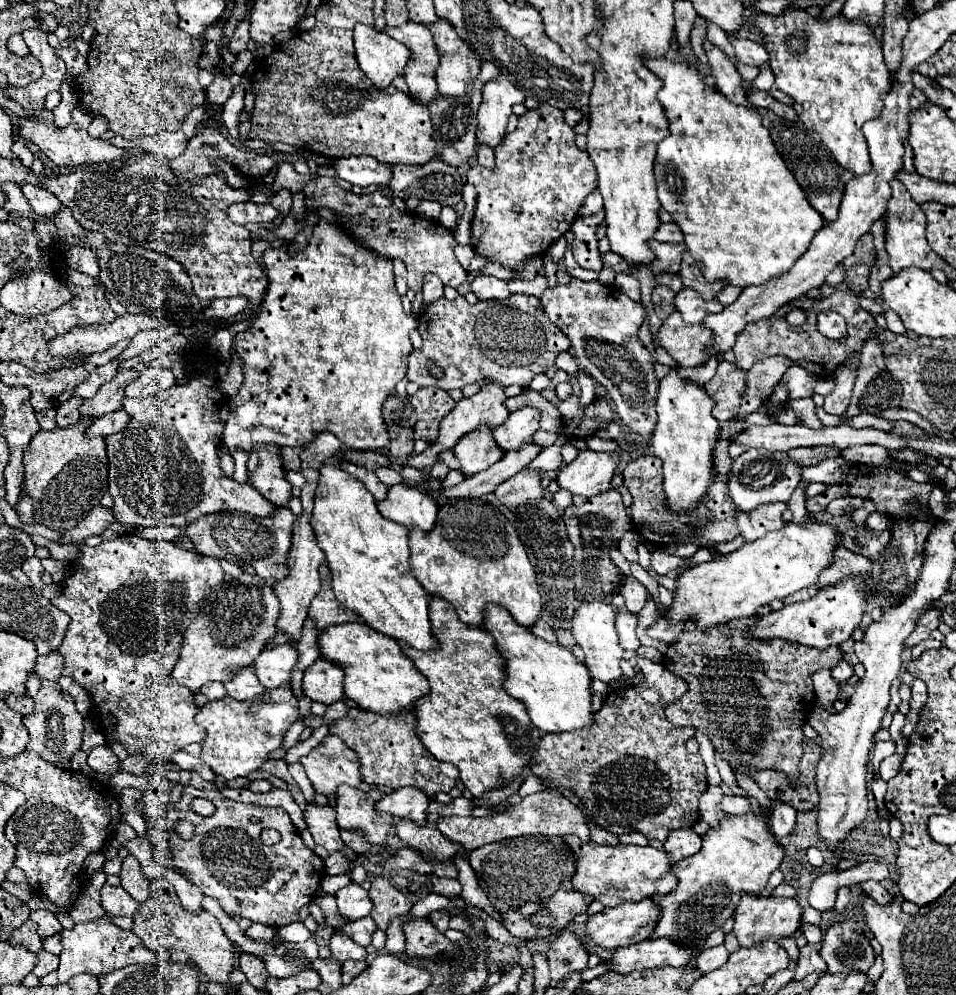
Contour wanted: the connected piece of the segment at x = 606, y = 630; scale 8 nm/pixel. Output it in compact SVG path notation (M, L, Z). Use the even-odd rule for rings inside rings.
M593 601L593 603L581 603L573 615L571 621L571 633L575 641L581 645L585 653L585 665L589 667L590 674L603 681L613 683L622 676L619 661L623 659L623 647L619 645L617 631L615 631L615 611L605 601Z

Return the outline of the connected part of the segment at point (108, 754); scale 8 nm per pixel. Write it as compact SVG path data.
M107 745L93 747L89 751L87 763L89 763L91 769L95 769L97 773L103 773L103 775L115 775L115 773L119 773L119 759L111 751L111 747L107 747Z

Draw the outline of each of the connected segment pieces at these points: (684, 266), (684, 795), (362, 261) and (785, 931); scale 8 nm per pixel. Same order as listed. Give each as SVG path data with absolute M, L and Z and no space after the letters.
M685 251L683 253L683 257L681 257L681 269L679 269L679 277L681 277L681 281L683 281L683 285L685 287L691 287L691 289L695 289L703 299L713 299L721 289L723 289L723 285L721 283L709 283L703 275L701 275L701 269L697 267L697 263L695 263L695 259Z
M637 657L635 663L637 669L643 671L645 681L635 687L611 691L603 707L595 713L597 723L593 727L573 733L543 735L531 771L551 791L559 791L561 787L573 791L579 799L579 805L583 807L585 817L591 819L597 827L613 835L637 831L643 833L649 841L665 841L669 831L679 827L693 827L699 821L697 803L701 793L707 789L705 763L701 755L691 755L685 749L685 741L695 735L695 727L677 727L665 717L665 707L687 693L687 683L681 677L669 673L663 665L649 659Z
M321 209L319 211L319 223L311 235L311 241L307 243L307 247L291 257L287 253L287 245L289 241L295 237L297 231L301 231L303 223L295 223L295 219L291 215L285 217L283 225L272 233L284 240L281 249L267 249L263 253L263 261L265 267L269 271L269 287L267 287L267 295L263 299L263 311L253 319L251 327L243 333L237 333L235 337L235 349L241 355L245 367L243 367L243 385L237 391L235 397L229 399L229 407L231 407L231 415L227 419L227 427L223 433L223 449L227 453L235 453L235 451L251 451L255 445L259 443L271 443L271 445L307 445L313 441L313 437L317 437L323 431L333 433L343 445L353 447L353 449L383 449L389 445L391 437L387 433L387 425L383 421L383 401L387 401L387 397L391 397L395 393L395 385L405 377L407 373L407 355L411 351L411 341L409 341L409 331L417 327L417 319L413 315L407 315L401 307L401 299L395 291L393 263L387 257L375 255L369 249L363 249L361 245L355 245L353 239L349 239L347 235L341 233L341 229L337 229L337 219L329 209Z
M743 895L735 911L733 933L741 947L753 947L763 941L779 941L781 937L793 935L801 925L801 907L795 899L787 897L751 897Z

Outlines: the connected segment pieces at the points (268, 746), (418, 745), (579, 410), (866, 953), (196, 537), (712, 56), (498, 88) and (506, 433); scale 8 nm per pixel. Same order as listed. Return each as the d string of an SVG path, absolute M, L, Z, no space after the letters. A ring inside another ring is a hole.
M289 685L269 691L263 701L235 701L231 697L223 697L219 701L205 703L195 715L195 721L207 731L201 759L215 771L217 777L227 781L247 777L251 771L261 769L261 765L281 749L287 729L297 719L299 705Z
M363 711L361 717L357 719L351 717L337 719L333 725L329 725L329 735L341 737L347 747L359 753L361 773L365 777L365 783L387 785L391 789L411 785L423 789L429 797L433 797L439 791L449 793L459 781L459 771L455 765L439 761L431 757L431 753L427 753L427 747L419 741L415 725L417 721L415 715L411 715L411 711L389 719Z
M561 369L553 373L551 385L543 391L543 397L549 399L549 403L553 403L561 411L563 431L571 439L587 439L587 437L595 435L601 425L611 423L615 417L607 399L595 399L593 403L583 407L583 405L579 405L579 393L581 393L581 389L577 385L577 379ZM561 381L567 381L573 385L573 395L565 401L557 399L557 395L555 395L555 385Z
M845 917L825 931L821 957L831 975L867 973L875 961L875 949L863 935L857 919Z
M279 507L271 517L253 517L239 511L223 511L201 517L185 527L185 535L195 543L201 555L227 559L235 565L249 565L263 581L281 581L287 577L287 553L295 525L295 515L287 507Z
M705 41L705 53L709 57L709 67L711 67L711 75L717 79L717 89L723 93L723 97L735 105L749 105L747 101L747 93L743 89L743 81L735 69L735 65L727 59L727 55L717 49L715 45L711 45L709 41Z
M499 75L485 83L483 101L477 113L477 141L495 149L501 145L507 133L507 119L511 115L513 103L525 101L525 93L517 89L507 77Z
M521 407L509 419L493 429L493 439L503 451L515 451L533 437L539 429L539 411L535 407Z

